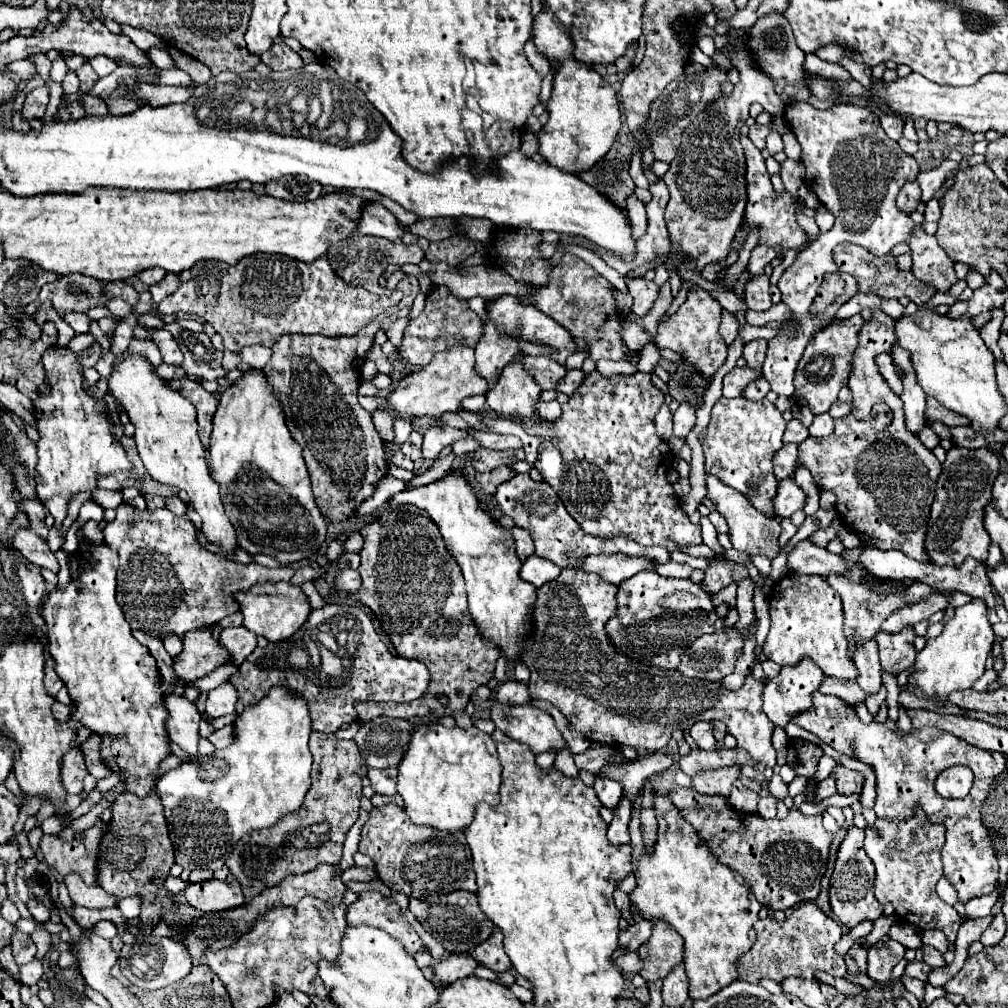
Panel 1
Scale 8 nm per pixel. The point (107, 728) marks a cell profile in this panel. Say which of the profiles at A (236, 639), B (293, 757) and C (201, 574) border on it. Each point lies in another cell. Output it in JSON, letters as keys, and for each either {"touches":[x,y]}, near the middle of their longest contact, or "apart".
{"A":"apart","B":{"touches":[155,784]},"C":{"touches":[115,585]}}

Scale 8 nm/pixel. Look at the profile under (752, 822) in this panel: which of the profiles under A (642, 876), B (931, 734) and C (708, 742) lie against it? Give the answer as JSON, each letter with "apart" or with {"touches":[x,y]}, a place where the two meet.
{"A":{"touches":[712,852]},"B":"apart","C":"apart"}

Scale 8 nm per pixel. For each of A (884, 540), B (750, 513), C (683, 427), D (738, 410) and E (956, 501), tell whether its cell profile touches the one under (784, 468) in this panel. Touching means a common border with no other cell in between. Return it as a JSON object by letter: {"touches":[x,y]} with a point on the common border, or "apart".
{"A":{"touches":[797,456]},"B":"apart","C":"apart","D":{"touches":[772,464]},"E":"apart"}

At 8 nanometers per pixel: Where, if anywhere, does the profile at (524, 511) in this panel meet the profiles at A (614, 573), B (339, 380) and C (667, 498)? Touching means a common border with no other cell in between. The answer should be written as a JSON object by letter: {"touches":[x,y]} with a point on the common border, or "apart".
{"A":{"touches":[619,554]},"B":"apart","C":{"touches":[599,535]}}

